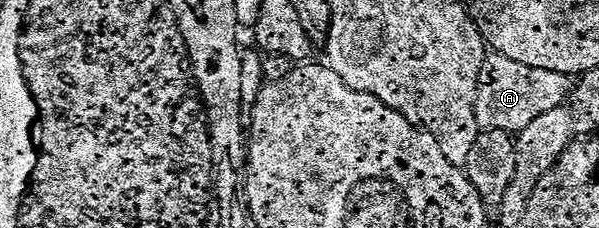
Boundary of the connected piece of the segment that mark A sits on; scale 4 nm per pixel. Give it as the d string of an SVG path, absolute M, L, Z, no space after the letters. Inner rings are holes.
M491 54L481 66L481 78L475 103L477 122L484 132L517 134L525 130L525 126L537 122L537 118L541 118L543 114L549 114L549 110L564 107L572 91L572 77L533 70L504 56Z

